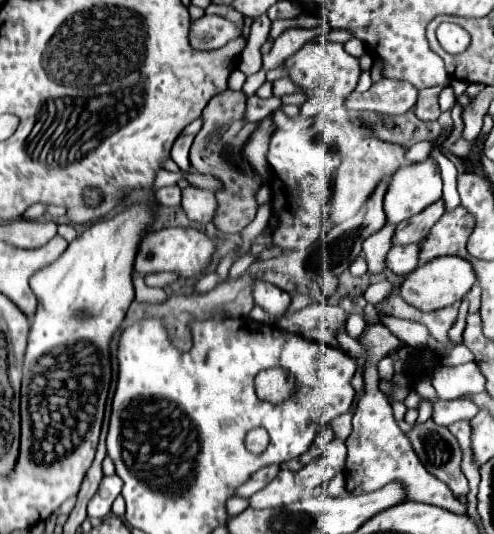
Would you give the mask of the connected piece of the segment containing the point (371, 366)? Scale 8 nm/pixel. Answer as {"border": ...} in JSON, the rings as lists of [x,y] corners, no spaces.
{"border":[[[376,324],[376,326],[368,326],[364,330],[360,342],[364,342],[368,346],[368,366],[364,370],[364,394],[360,396],[360,400],[356,404],[354,418],[352,418],[352,434],[346,440],[346,448],[348,448],[346,472],[344,472],[346,474],[346,490],[356,496],[356,494],[366,494],[366,492],[380,490],[388,482],[400,480],[408,486],[410,500],[424,502],[424,504],[434,504],[434,506],[446,508],[450,512],[464,514],[468,504],[458,500],[444,482],[440,482],[436,476],[432,476],[420,464],[416,452],[408,444],[406,434],[394,422],[392,406],[390,406],[386,394],[378,388],[380,378],[378,378],[376,364],[386,354],[390,354],[396,346],[402,346],[402,340],[398,340],[386,326]]]}

